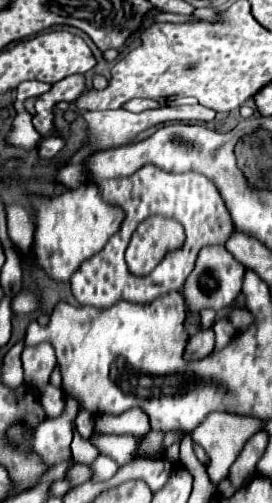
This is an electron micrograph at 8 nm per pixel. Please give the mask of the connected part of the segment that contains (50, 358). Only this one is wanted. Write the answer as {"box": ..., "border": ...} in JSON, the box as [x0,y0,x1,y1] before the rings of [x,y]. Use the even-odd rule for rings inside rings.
{"box":[21,343,57,389],"border":[[[39,343],[35,347],[25,347],[21,353],[23,369],[25,369],[25,383],[31,387],[41,389],[49,383],[49,377],[57,365],[55,351],[49,343]]]}

